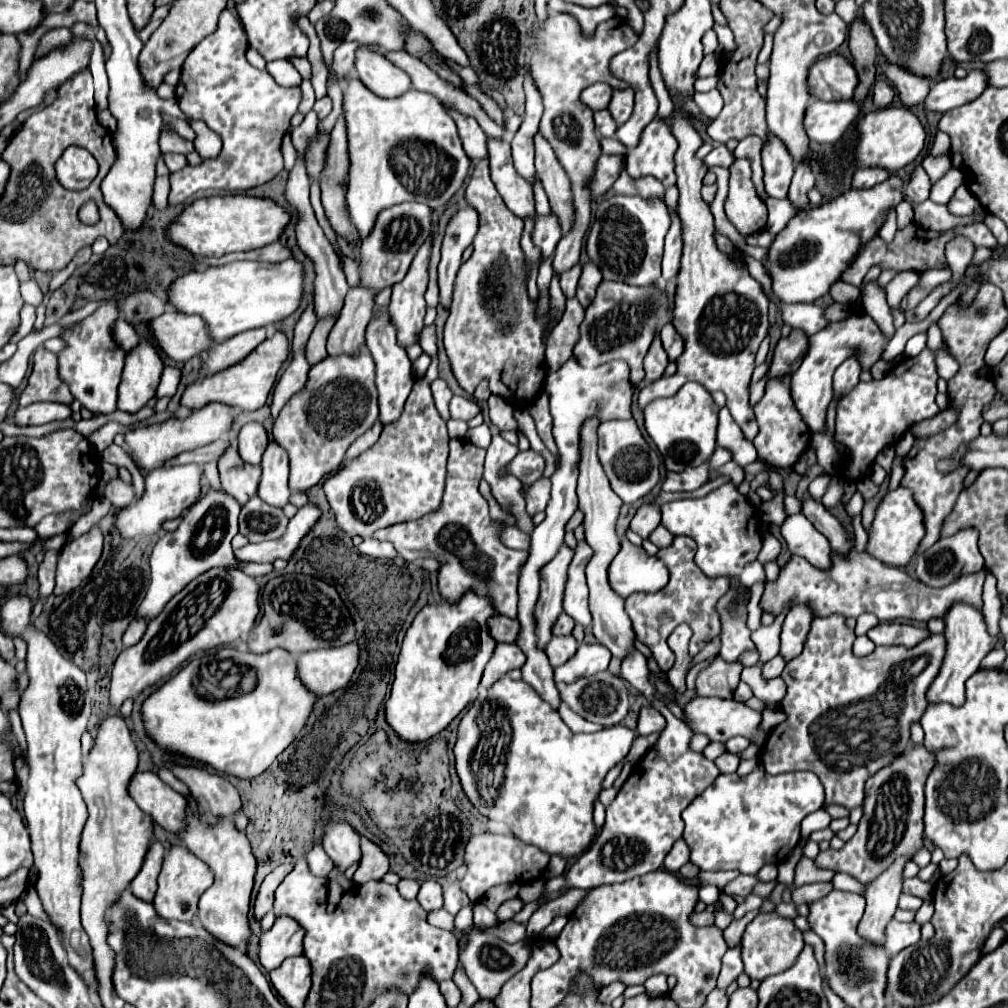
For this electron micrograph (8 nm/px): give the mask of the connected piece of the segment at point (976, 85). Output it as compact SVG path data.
M972 69L972 71L968 71L968 75L964 79L950 77L950 79L938 81L930 89L930 95L926 97L924 107L928 111L944 113L944 111L950 111L954 107L960 107L960 105L966 105L966 103L978 99L986 91L986 87L988 87L986 71Z

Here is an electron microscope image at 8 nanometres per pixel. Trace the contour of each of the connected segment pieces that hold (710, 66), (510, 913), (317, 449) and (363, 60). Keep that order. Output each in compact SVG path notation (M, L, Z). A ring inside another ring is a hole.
M706 55L706 57L702 59L702 63L700 63L700 67L698 67L698 75L696 75L696 79L718 75L718 67L720 67L718 57L716 57L716 55Z
M510 899L510 901L504 901L500 907L498 907L498 911L496 911L496 917L498 917L498 921L508 921L508 919L512 919L520 909L522 909L522 901L520 899Z
M364 349L358 357L338 355L316 363L306 387L294 395L274 423L274 441L290 457L290 489L308 491L336 471L350 443L378 419L374 359Z
M358 49L356 51L356 73L360 81L378 97L394 99L412 89L412 79L402 69L390 65L380 53Z

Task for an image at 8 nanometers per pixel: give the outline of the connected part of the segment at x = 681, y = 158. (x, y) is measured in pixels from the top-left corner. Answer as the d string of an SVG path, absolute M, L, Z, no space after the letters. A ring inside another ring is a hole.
M682 113L674 117L672 133L678 139L676 175L678 175L678 215L682 221L682 263L676 277L674 319L672 325L684 339L684 353L676 359L678 371L672 377L658 379L638 393L638 407L644 409L658 397L672 397L684 383L696 381L712 391L722 391L728 397L728 409L734 421L742 427L746 439L754 439L758 425L748 405L748 383L754 371L754 357L758 345L768 335L768 299L762 285L748 273L746 265L738 265L732 255L722 253L714 243L714 217L710 205L700 197L702 177L706 165L694 157L702 145L700 135L694 131L688 117ZM730 293L730 295L724 295Z

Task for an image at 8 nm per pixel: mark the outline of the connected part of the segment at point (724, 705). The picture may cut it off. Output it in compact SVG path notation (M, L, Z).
M694 697L692 701L686 703L684 707L684 721L694 733L706 735L710 741L720 741L726 743L730 737L736 735L746 735L750 741L756 741L758 745L764 743L764 733L758 731L760 725L760 711L748 709L744 703L734 701L734 699L718 699L718 697Z

